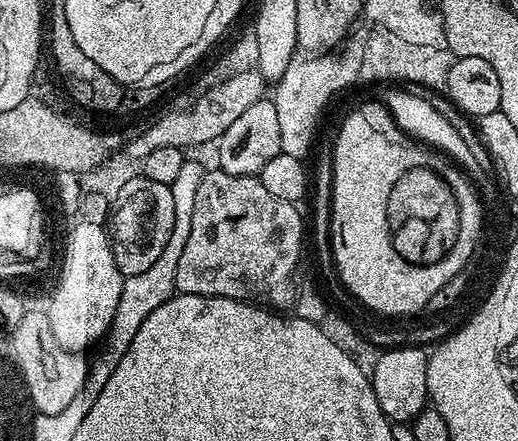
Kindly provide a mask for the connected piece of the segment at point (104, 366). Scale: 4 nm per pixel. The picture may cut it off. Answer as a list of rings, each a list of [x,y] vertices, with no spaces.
[[[187,159],[183,169],[179,171],[174,183],[170,184],[172,190],[173,210],[175,211],[175,221],[173,223],[172,234],[169,235],[168,245],[164,246],[163,253],[152,265],[148,266],[141,274],[134,274],[125,277],[120,290],[120,299],[117,302],[116,314],[110,323],[109,330],[106,332],[102,342],[104,348],[98,356],[89,363],[86,371],[84,386],[70,397],[67,405],[66,418],[78,418],[78,423],[82,423],[88,411],[92,410],[92,405],[96,398],[100,396],[100,391],[104,390],[104,385],[108,377],[112,376],[113,370],[119,365],[120,358],[128,350],[136,333],[143,325],[144,319],[148,318],[152,311],[162,306],[164,302],[171,299],[177,288],[175,286],[177,263],[180,262],[181,251],[188,242],[189,231],[192,226],[193,207],[196,204],[196,191],[200,188],[205,172],[201,163],[193,159]]]

